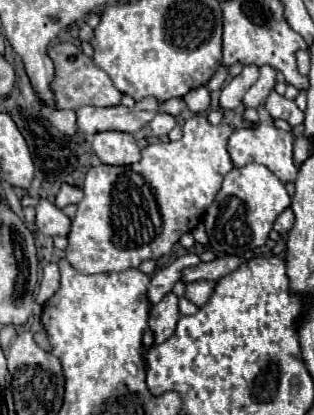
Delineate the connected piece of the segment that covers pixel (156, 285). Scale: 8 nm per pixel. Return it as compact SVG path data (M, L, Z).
M185 254L181 258L177 258L171 266L155 272L151 276L151 282L149 282L149 288L147 288L147 300L149 304L157 304L163 296L167 296L171 290L173 290L173 284L181 278L181 270L187 268L187 266L197 266L201 260L197 254Z

